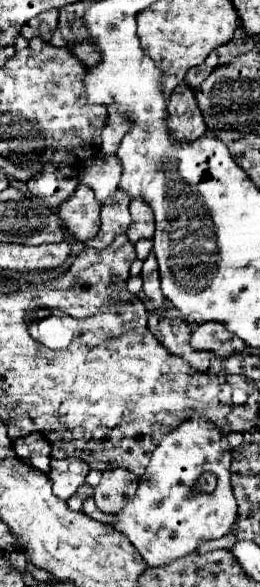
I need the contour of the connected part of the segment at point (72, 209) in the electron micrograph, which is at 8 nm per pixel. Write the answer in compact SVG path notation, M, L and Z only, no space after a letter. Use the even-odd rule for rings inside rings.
M79 184L75 194L59 206L59 218L63 220L65 234L71 236L73 242L83 244L99 232L101 220L99 220L99 202L95 202L95 196L87 186Z

